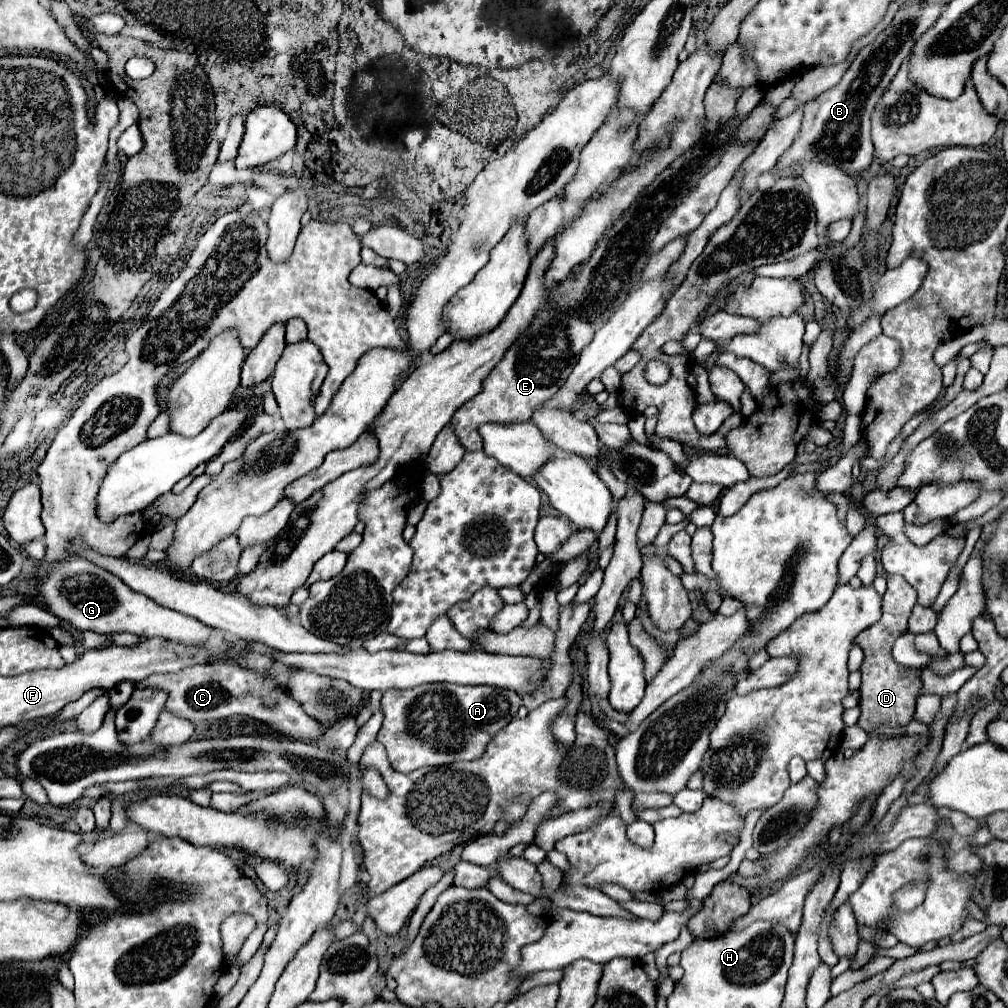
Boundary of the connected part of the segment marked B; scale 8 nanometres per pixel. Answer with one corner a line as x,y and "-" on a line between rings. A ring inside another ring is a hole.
917,3
905,11
897,11
891,25
877,35
877,39
863,47
843,79
829,91
821,93
813,101
805,103
803,127
793,141
793,145
779,157
773,173
793,165
819,159
821,163
831,163
845,173
861,173
873,161
873,143
871,143
871,115
887,91
891,79
899,71
903,59
909,55
915,41
937,21
943,5
925,5

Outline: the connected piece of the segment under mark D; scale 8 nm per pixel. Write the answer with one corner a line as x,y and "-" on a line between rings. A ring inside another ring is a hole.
887,575
887,591
883,595
883,617
875,625
861,631
855,639
855,643
861,645
865,651
865,661
861,665
863,683
859,689
861,691
861,701
859,701
861,717
857,725
867,733
871,733
875,727
883,723
895,727
895,725
907,725
913,719
915,697
921,689
921,677
913,669
907,669
895,663
895,659
891,657
891,647
895,639
901,633
905,633
907,619
915,603
917,603
917,591
909,583
905,583
899,575

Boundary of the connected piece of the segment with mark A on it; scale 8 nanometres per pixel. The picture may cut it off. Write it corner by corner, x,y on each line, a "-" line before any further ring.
423,683
413,689
391,689
383,693
385,713
377,741
385,745
389,763
401,773
425,765
451,765
455,761
479,759
489,743
519,711
521,697
499,687
465,687
453,683

